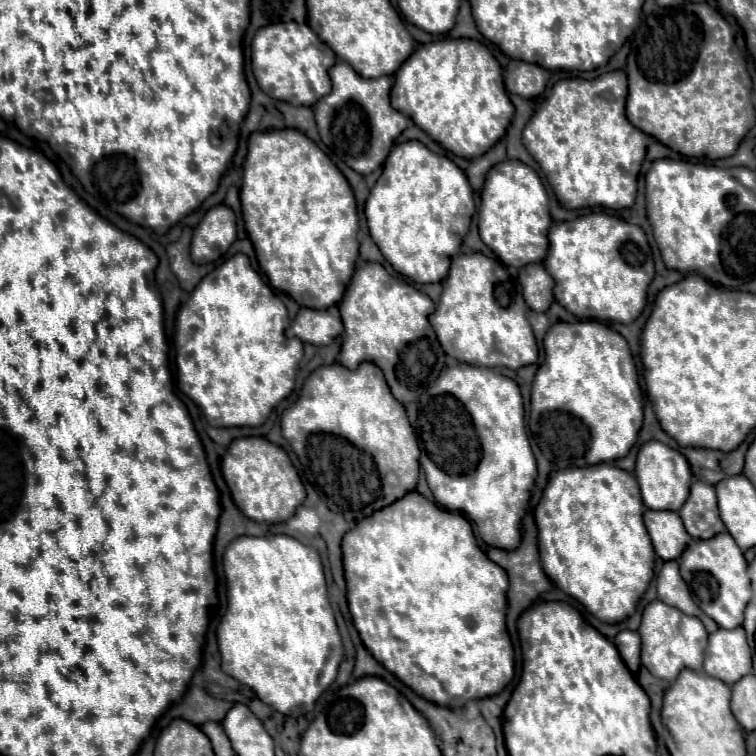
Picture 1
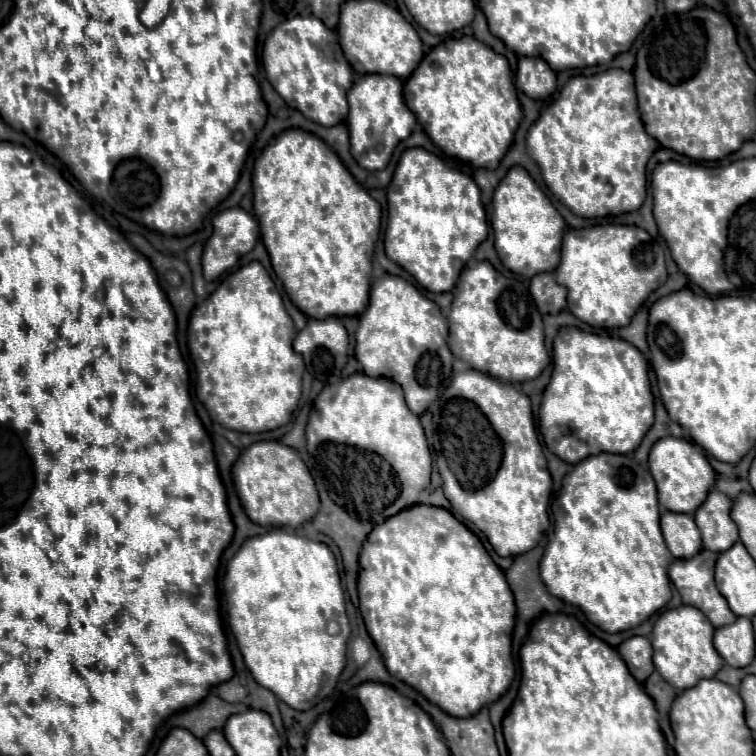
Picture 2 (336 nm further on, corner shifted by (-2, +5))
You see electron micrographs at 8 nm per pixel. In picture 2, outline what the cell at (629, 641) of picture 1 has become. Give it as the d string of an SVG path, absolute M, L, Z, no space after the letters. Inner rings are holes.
M632 637L626 639L620 647L618 647L620 657L626 661L630 673L644 683L650 673L654 671L654 663L652 663L652 645L646 637Z

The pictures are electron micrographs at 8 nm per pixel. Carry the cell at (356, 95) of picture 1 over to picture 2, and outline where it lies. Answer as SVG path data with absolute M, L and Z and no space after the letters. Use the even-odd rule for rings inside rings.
M362 75L354 81L348 93L348 103L350 103L348 129L352 141L352 155L364 169L370 171L384 169L396 145L412 133L412 127L416 123L414 113L404 103L402 81L386 75Z

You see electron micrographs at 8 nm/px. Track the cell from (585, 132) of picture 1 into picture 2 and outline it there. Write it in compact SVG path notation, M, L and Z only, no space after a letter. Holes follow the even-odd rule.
M608 69L592 77L572 77L558 99L528 131L528 153L538 163L548 189L578 217L594 219L636 211L646 197L646 163L658 143L644 131L636 107L634 77L624 69Z

